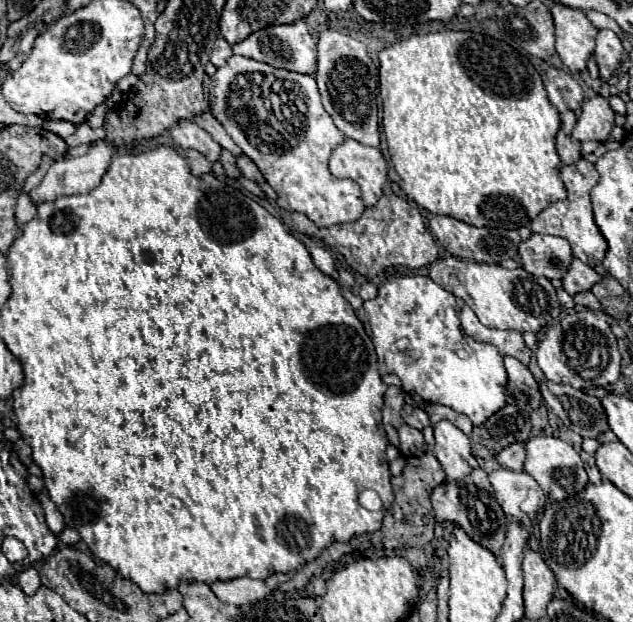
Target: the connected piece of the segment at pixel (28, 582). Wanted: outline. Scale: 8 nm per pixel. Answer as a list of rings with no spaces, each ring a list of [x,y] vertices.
[[[29,567],[29,569],[25,569],[25,571],[19,573],[19,587],[23,589],[23,593],[33,595],[39,589],[39,585],[41,585],[41,581],[39,581],[37,569]]]

